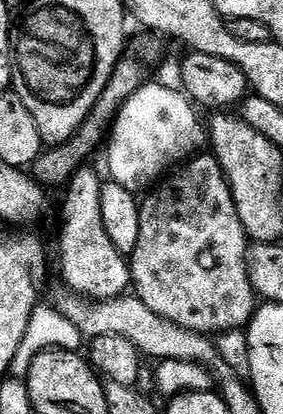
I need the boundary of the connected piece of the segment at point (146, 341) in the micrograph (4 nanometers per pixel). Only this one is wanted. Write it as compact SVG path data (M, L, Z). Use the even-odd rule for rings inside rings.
M61 286L55 292L53 306L62 316L69 318L69 322L73 322L73 326L77 326L77 330L81 330L84 337L121 334L121 338L129 338L129 342L137 346L140 354L144 357L152 356L155 362L189 360L192 363L212 366L211 364L215 363L218 365L221 360L216 341L210 335L185 330L177 326L177 322L169 322L169 318L161 318L161 314L153 314L153 310L149 310L149 306L145 306L145 302L141 302L134 294L114 296L112 300L96 300L82 292Z

